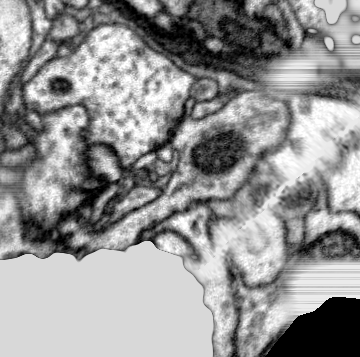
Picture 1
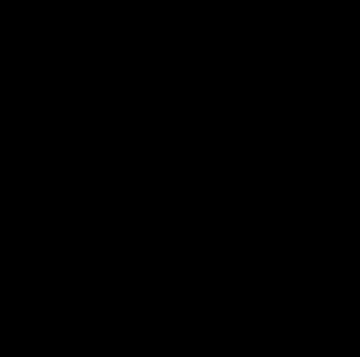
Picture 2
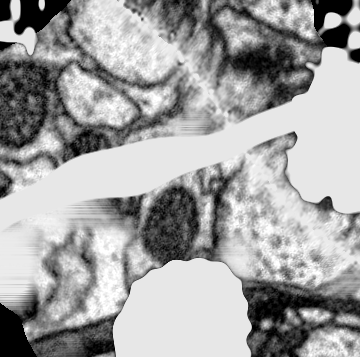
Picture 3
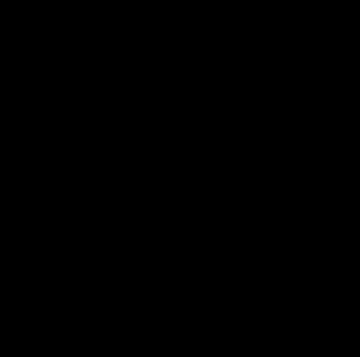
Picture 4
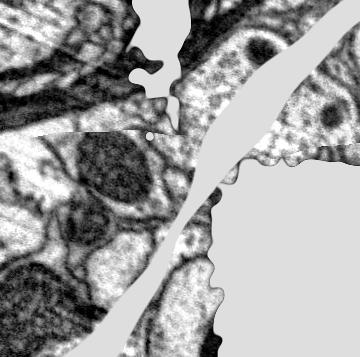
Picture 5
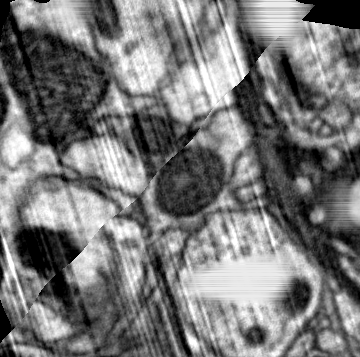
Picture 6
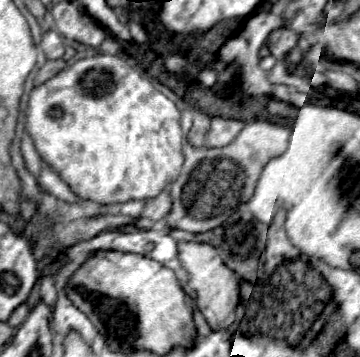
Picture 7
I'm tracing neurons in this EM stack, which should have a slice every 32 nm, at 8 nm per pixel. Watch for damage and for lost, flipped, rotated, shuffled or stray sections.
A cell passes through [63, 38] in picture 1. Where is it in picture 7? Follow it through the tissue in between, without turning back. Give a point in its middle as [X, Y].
[53, 47]

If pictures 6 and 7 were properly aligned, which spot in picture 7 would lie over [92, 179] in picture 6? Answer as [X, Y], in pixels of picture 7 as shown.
[194, 297]

